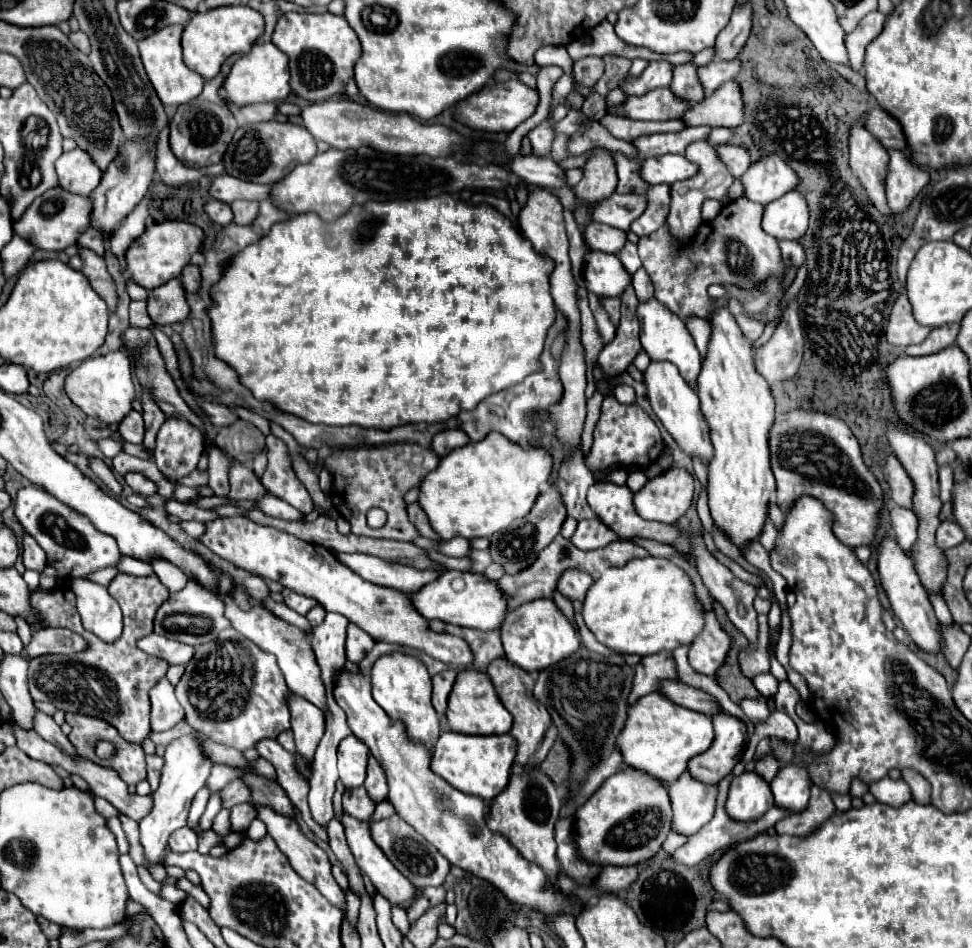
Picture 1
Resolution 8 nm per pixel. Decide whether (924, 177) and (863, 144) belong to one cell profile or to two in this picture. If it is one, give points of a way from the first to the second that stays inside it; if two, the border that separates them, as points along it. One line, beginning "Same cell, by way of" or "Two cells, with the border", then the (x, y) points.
Two cells, with the border (889, 151), (889, 174), (887, 175), (885, 181), (885, 193), (887, 196), (888, 206), (890, 207), (890, 210), (893, 212), (893, 215)

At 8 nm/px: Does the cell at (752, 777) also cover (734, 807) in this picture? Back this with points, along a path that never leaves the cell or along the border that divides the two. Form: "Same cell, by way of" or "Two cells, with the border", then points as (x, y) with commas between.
Same cell, by way of (740, 794)

